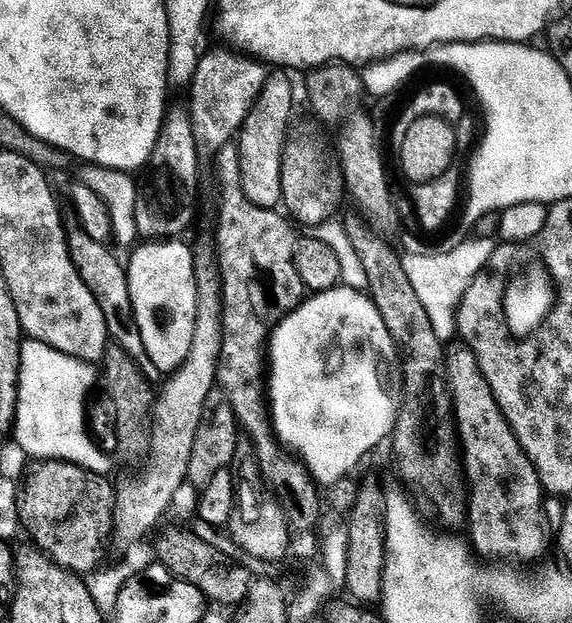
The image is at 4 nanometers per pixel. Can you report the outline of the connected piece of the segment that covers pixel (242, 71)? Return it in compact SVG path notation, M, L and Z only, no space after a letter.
M208 54L202 58L188 89L190 95L188 121L197 151L203 157L222 149L230 138L235 139L242 129L269 79L269 69L263 63L260 64L238 60L228 54L212 56Z

